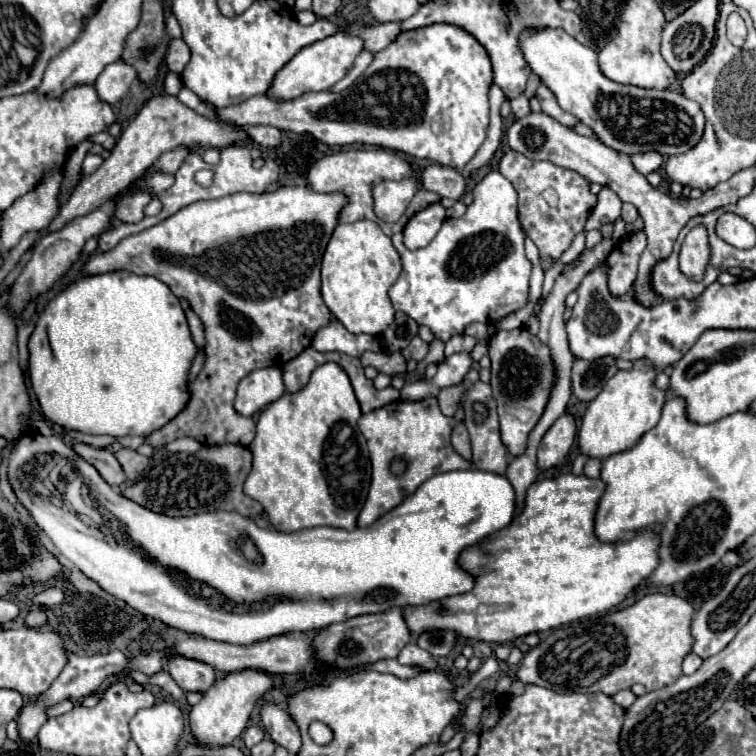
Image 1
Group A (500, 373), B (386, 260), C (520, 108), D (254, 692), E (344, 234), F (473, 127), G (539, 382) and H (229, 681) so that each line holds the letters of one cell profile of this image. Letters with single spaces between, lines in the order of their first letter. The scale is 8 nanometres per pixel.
A G
B E
C
D H
F

